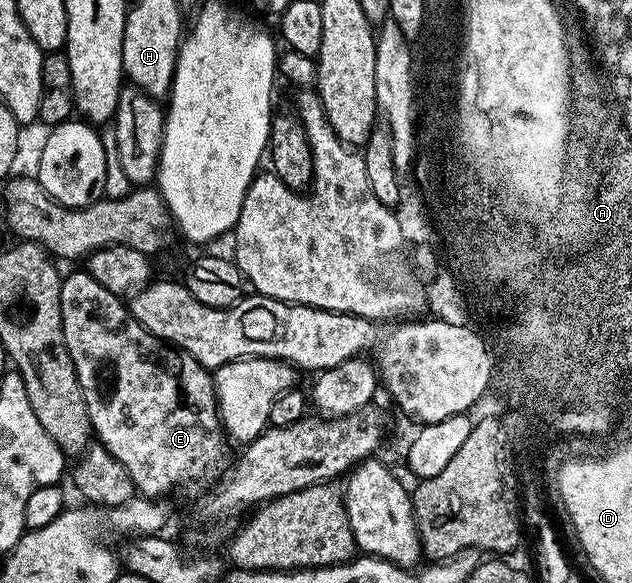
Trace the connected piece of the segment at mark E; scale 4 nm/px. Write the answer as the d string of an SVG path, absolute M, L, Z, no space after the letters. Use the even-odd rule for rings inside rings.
M85 270L62 276L60 314L64 342L88 406L93 435L97 443L103 444L108 454L128 470L135 489L147 498L166 498L162 496L177 488L213 485L227 463L228 437L218 417L218 396L214 392L213 375L208 369L196 362L196 358L159 340L147 328L140 326L123 297L100 286L100 282Z

